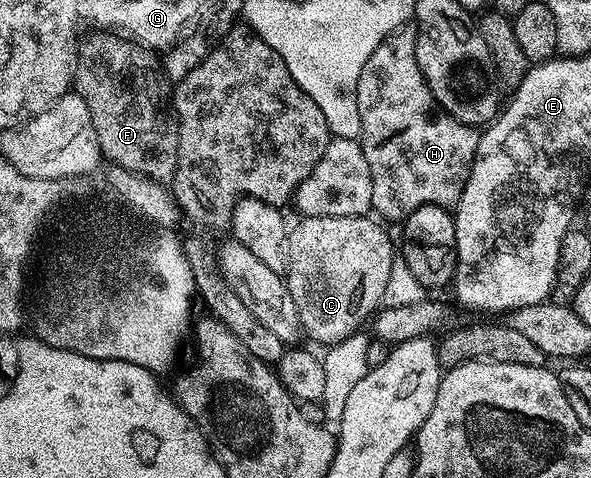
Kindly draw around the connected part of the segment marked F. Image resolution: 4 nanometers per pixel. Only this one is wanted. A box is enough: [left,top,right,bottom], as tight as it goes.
[72,36,178,185]

